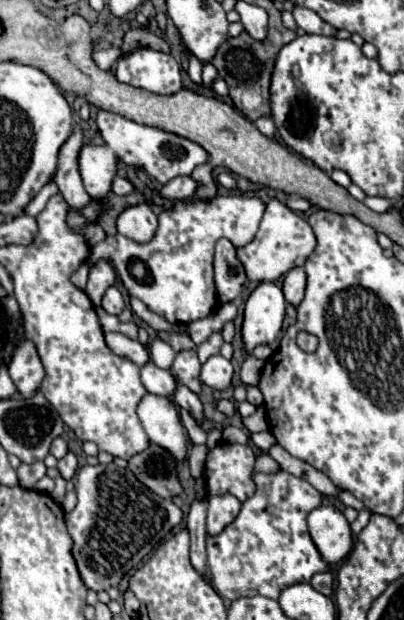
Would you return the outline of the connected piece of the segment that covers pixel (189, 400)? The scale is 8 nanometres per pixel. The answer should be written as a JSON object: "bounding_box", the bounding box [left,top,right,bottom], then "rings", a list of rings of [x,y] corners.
{"bounding_box":[174,385,204,423],"rings":[[[178,385],[178,387],[176,387],[174,401],[176,401],[180,407],[188,407],[190,415],[192,415],[192,417],[194,417],[198,423],[202,423],[202,421],[204,421],[202,403],[200,403],[198,395],[196,395],[196,393],[192,393],[192,391],[190,391],[186,385]]]}

